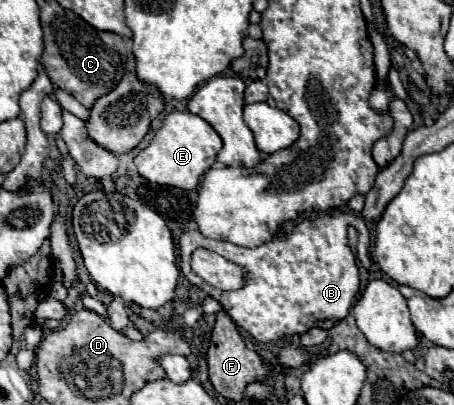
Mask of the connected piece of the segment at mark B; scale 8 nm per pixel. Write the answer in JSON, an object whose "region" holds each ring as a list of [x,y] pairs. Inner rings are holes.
{"region":[[[330,210],[330,212],[320,212],[316,218],[304,218],[296,224],[294,230],[290,232],[278,232],[272,240],[256,246],[256,248],[242,248],[230,242],[216,242],[210,238],[204,238],[198,230],[188,230],[180,236],[178,248],[180,248],[180,268],[182,274],[190,280],[190,284],[198,286],[204,290],[208,296],[218,300],[226,314],[242,328],[246,330],[252,338],[260,342],[274,342],[280,340],[280,336],[292,336],[292,334],[304,334],[314,326],[322,328],[332,328],[336,322],[344,320],[350,312],[350,306],[354,302],[354,296],[358,294],[360,282],[358,282],[358,266],[356,258],[348,246],[348,232],[346,228],[350,224],[364,224],[362,216],[350,210]],[[196,248],[210,248],[218,254],[224,254],[226,258],[248,258],[248,280],[246,286],[234,292],[222,292],[218,288],[212,288],[210,284],[202,282],[192,270],[190,270],[190,256]]]}

